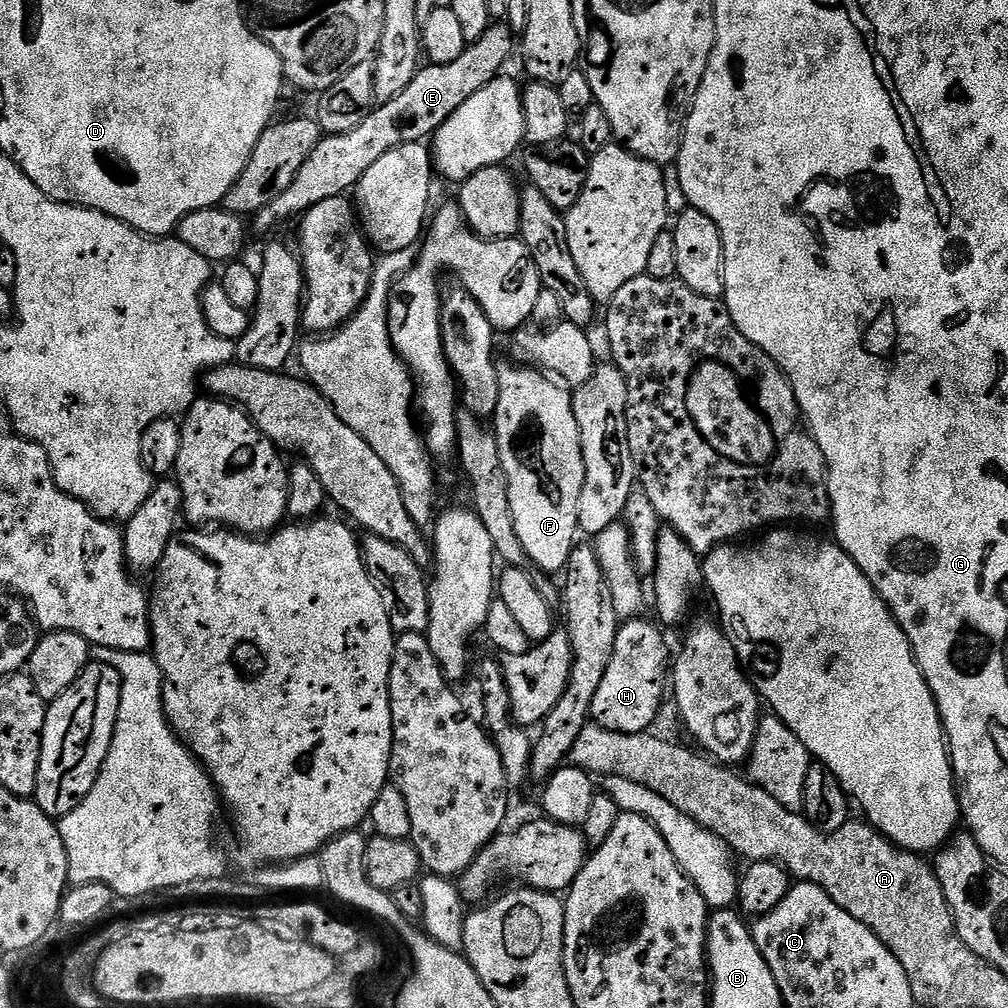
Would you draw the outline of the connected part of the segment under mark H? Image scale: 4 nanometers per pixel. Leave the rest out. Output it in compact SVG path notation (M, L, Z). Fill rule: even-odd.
M628 618L621 623L610 666L606 666L598 694L594 694L591 723L611 732L648 732L664 704L664 687L667 689L670 684L668 644L655 623L652 625L650 621L640 619Z

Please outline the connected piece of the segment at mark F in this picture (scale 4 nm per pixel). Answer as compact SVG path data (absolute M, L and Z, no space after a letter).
M520 367L524 368L500 368L494 431L498 450L502 450L502 466L506 466L506 478L510 478L510 510L514 514L514 530L518 530L518 538L529 561L533 565L537 564L541 573L560 574L578 543L578 502L582 498L582 486L586 482L578 418L574 418L573 393L567 387L561 386L535 367Z

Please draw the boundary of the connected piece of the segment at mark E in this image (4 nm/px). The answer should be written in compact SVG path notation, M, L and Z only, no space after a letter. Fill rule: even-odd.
M507 23L489 24L486 34L482 34L478 42L468 45L462 54L458 54L458 58L454 58L454 62L421 67L410 86L406 86L398 98L373 107L372 113L358 122L354 130L337 136L325 135L314 148L314 154L302 162L302 170L298 170L290 187L282 190L270 206L256 213L254 223L257 230L268 232L283 220L295 221L303 217L305 212L318 206L318 202L326 202L326 198L351 193L360 183L362 174L366 174L366 170L370 170L382 154L390 154L390 150L403 144L419 144L435 136L442 122L446 122L446 118L450 118L450 114L454 114L466 98L478 94L482 86L505 71L504 63L512 56L512 39L514 33Z

